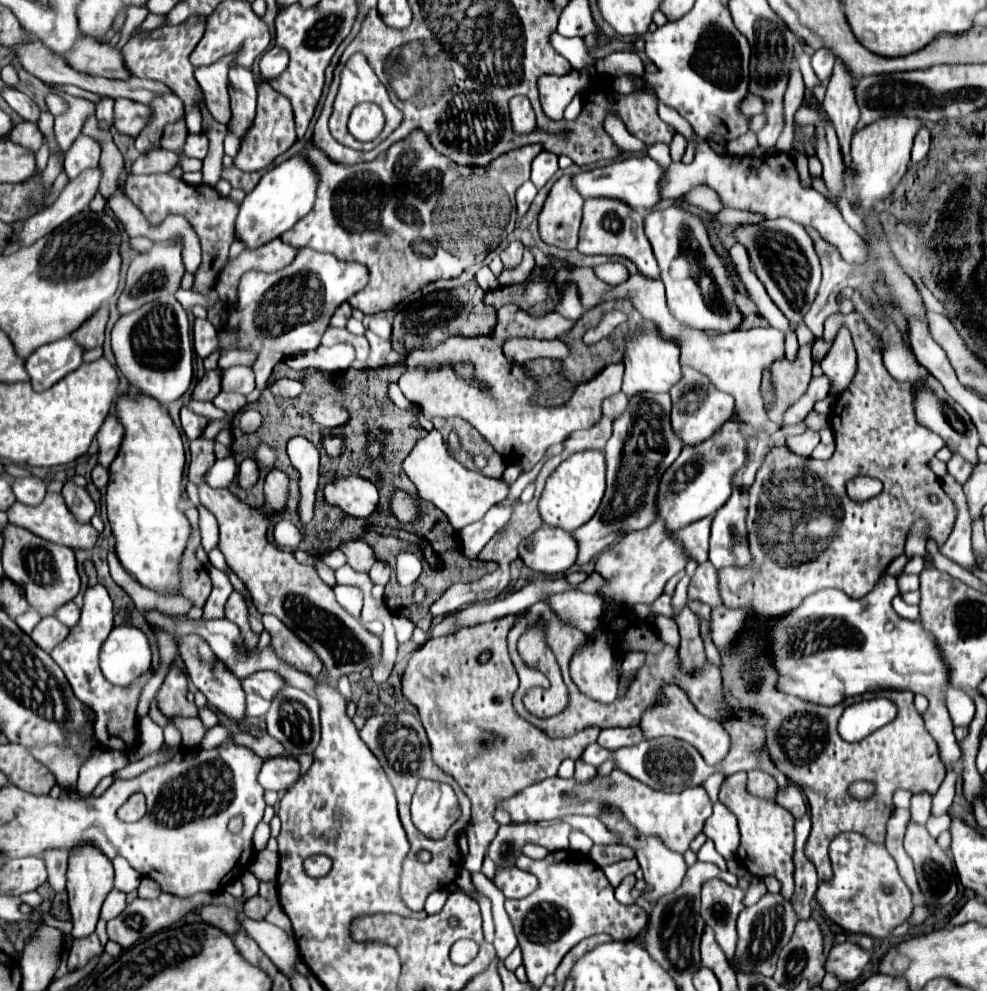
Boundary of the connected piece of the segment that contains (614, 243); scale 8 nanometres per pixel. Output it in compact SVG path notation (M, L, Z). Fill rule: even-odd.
M587 198L585 200L577 250L589 256L595 256L595 254L623 256L631 260L645 278L659 280L657 260L653 256L647 236L643 234L643 216L631 206L627 206L623 200L615 200L615 198Z

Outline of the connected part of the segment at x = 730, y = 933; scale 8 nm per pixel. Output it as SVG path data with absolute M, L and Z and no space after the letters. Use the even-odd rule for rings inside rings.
M719 878L707 880L701 888L701 916L705 924L715 930L717 942L727 958L735 952L735 920L745 908L743 896L741 888L733 888Z

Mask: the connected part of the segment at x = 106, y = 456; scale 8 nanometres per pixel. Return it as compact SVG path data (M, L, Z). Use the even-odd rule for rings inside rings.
M111 410L111 414L107 416L107 420L103 422L103 426L97 432L97 442L99 442L99 462L105 466L109 466L119 448L121 448L121 440L123 440L123 426L117 418L117 412Z

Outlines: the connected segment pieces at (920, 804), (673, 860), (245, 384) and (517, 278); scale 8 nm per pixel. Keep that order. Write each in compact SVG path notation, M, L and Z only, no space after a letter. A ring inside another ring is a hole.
M923 792L911 798L911 820L915 824L925 824L929 818L929 810L931 810L931 794Z
M601 808L597 818L607 826L607 830L611 834L615 834L619 838L619 844L629 846L635 852L635 858L639 860L641 870L645 874L645 882L653 888L647 894L647 900L657 900L659 896L665 896L667 892L673 892L681 884L681 880L687 872L687 864L685 864L683 856L679 852L671 852L671 848L667 848L667 844L663 844L663 840L659 840L659 836L647 836L647 834L639 832L629 820L625 820L623 812L619 812L617 808Z
M231 366L221 372L221 390L247 396L255 390L253 370L249 366Z
M525 252L525 254L523 254L521 264L517 264L515 268L503 268L503 272L497 276L497 280L499 280L499 284L501 284L501 286L509 286L509 284L523 284L523 282L531 276L533 266L535 266L535 260L533 260L531 252Z

